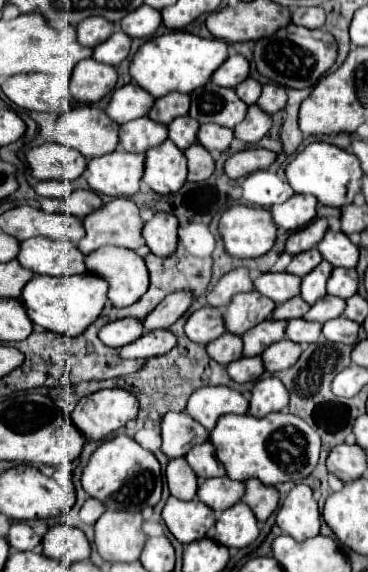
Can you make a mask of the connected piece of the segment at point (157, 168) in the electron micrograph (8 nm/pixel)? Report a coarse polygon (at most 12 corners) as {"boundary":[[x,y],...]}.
{"boundary":[[170,140],[146,152],[142,182],[174,194],[186,182],[186,156]]}

